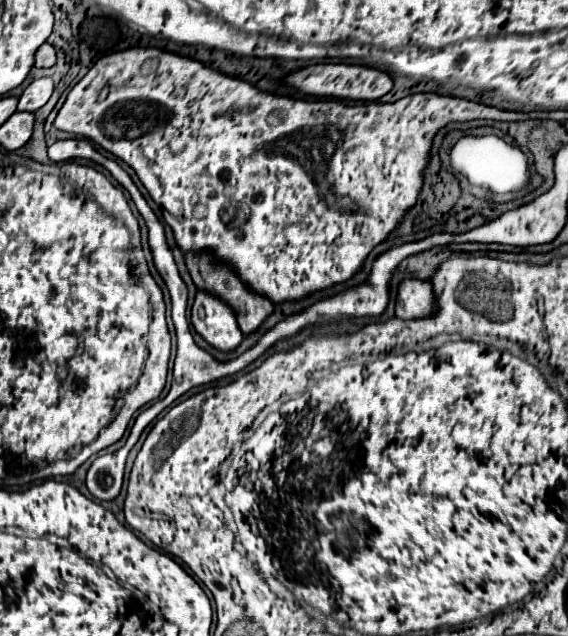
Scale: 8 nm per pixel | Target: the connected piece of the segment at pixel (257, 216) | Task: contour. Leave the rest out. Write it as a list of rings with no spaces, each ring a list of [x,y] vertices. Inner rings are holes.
[[[128,48],[120,50],[114,54],[108,54],[100,58],[90,72],[70,90],[64,106],[60,108],[54,126],[58,130],[86,136],[100,144],[104,150],[112,152],[114,156],[122,158],[126,164],[130,164],[148,194],[154,198],[154,202],[160,204],[162,214],[166,222],[174,228],[174,238],[176,245],[184,252],[188,250],[204,250],[210,248],[218,260],[232,264],[234,272],[250,284],[252,290],[258,294],[266,294],[272,302],[284,302],[284,300],[300,300],[302,296],[328,288],[336,282],[344,282],[354,276],[356,270],[360,270],[364,258],[370,254],[370,250],[384,242],[390,234],[390,230],[396,228],[396,224],[402,220],[402,214],[416,202],[416,182],[420,182],[420,172],[422,166],[428,162],[428,152],[434,134],[446,126],[450,120],[476,120],[476,118],[492,118],[492,120],[528,120],[528,118],[544,118],[544,112],[508,112],[508,110],[498,110],[494,106],[484,106],[472,100],[464,98],[450,98],[450,96],[440,96],[440,94],[412,94],[406,96],[394,104],[380,104],[380,102],[368,102],[368,104],[358,104],[358,106],[344,106],[332,100],[324,102],[308,102],[308,100],[294,100],[286,96],[272,96],[266,92],[260,92],[252,84],[230,78],[226,74],[214,72],[210,68],[204,68],[200,62],[178,56],[172,52],[160,52],[158,48]],[[148,60],[158,60],[158,66],[150,72],[144,72],[144,64]],[[108,88],[108,94],[104,100],[102,92]]]

